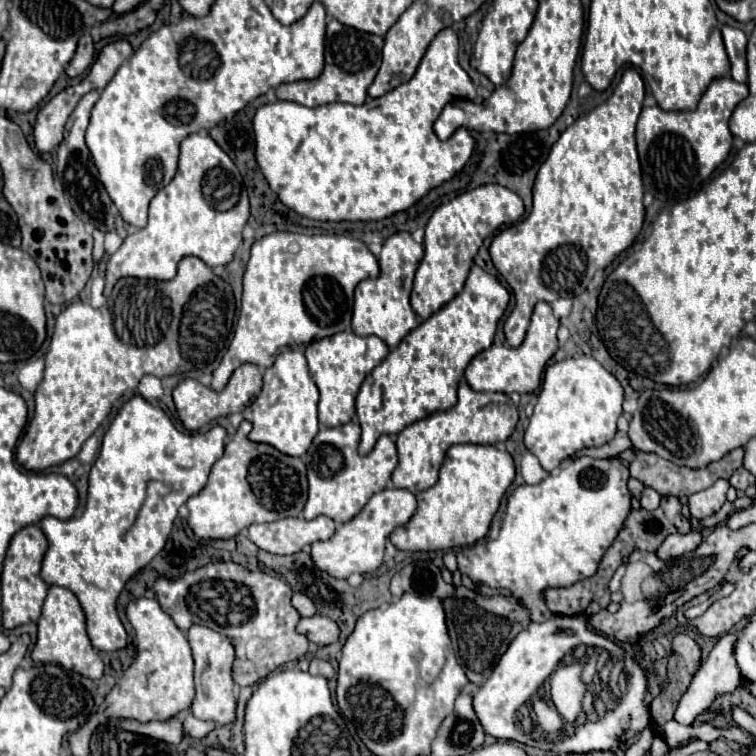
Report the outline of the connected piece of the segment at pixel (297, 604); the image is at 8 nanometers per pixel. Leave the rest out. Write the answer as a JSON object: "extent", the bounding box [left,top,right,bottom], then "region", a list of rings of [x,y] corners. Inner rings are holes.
{"extent":[293,593,315,617],"region":[[[295,593],[293,595],[293,607],[299,611],[301,617],[311,617],[315,613],[313,601],[307,595],[303,595],[303,593]]]}

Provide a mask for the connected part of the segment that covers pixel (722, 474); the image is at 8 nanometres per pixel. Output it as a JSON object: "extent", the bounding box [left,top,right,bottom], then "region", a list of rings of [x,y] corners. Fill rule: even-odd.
{"extent":[629,449,743,497],"region":[[[635,449],[635,459],[631,461],[629,465],[629,471],[631,471],[631,477],[639,479],[643,485],[647,487],[653,487],[659,495],[675,495],[675,497],[687,497],[691,495],[693,491],[703,491],[705,487],[711,487],[717,479],[729,479],[731,473],[735,469],[741,467],[741,455],[743,451],[741,449],[733,449],[731,453],[727,453],[723,459],[715,461],[715,463],[709,463],[707,467],[703,469],[689,469],[689,467],[677,467],[675,463],[669,463],[665,459],[661,459],[659,455],[653,455],[653,453],[643,453],[639,449]]]}

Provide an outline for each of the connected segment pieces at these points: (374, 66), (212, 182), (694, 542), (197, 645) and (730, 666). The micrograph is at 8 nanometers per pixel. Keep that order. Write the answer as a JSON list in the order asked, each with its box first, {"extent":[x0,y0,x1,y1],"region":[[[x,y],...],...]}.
[{"extent":[277,19,383,107],"region":[[[333,19],[327,25],[327,41],[325,41],[325,67],[319,77],[309,81],[293,81],[277,87],[277,99],[295,101],[307,107],[317,107],[325,103],[353,103],[361,105],[367,97],[367,87],[373,83],[379,67],[381,67],[381,47],[383,37],[357,31]]]},{"extent":[105,133,249,297],"region":[[[193,133],[185,137],[181,141],[179,151],[181,153],[179,153],[177,175],[167,187],[157,191],[157,195],[151,199],[147,225],[127,235],[123,245],[109,257],[105,297],[111,295],[113,285],[121,277],[139,277],[139,279],[157,279],[157,281],[173,279],[177,273],[177,263],[187,255],[199,257],[211,269],[217,265],[227,265],[233,259],[233,253],[241,243],[241,231],[249,219],[249,199],[247,199],[247,191],[243,189],[241,175],[235,163],[229,159],[229,155],[221,147],[217,147],[217,143],[209,135]]]},{"extent":[657,529,703,559],"region":[[[691,529],[691,531],[685,533],[685,535],[673,533],[673,535],[669,535],[669,537],[663,541],[663,545],[657,549],[657,557],[659,557],[659,559],[679,557],[679,555],[683,555],[683,553],[695,551],[701,541],[703,541],[703,535],[701,535],[701,531],[697,531],[697,529]]]},{"extent":[187,625,235,725],"region":[[[193,625],[187,631],[187,641],[193,649],[195,659],[195,697],[191,701],[191,713],[203,721],[215,721],[219,725],[227,725],[235,719],[235,695],[233,695],[233,645],[229,639],[205,625]]]},{"extent":[675,633,743,725],"region":[[[729,633],[729,635],[721,637],[717,641],[717,645],[713,647],[713,651],[709,653],[709,657],[701,663],[701,667],[695,673],[689,689],[685,691],[685,695],[681,697],[681,701],[677,705],[677,711],[675,711],[675,721],[677,723],[691,725],[695,721],[695,717],[705,713],[719,695],[733,693],[743,683],[741,673],[737,671],[737,663],[733,663],[733,639],[737,639],[737,633]]]}]

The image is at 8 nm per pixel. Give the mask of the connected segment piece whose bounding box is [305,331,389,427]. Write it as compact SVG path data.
M341 331L337 335L313 341L305 349L305 357L309 363L311 377L319 389L319 423L325 427L339 427L353 419L353 395L357 395L357 387L361 387L361 379L369 375L381 359L389 353L389 347L383 339L369 335L361 337L353 331Z

